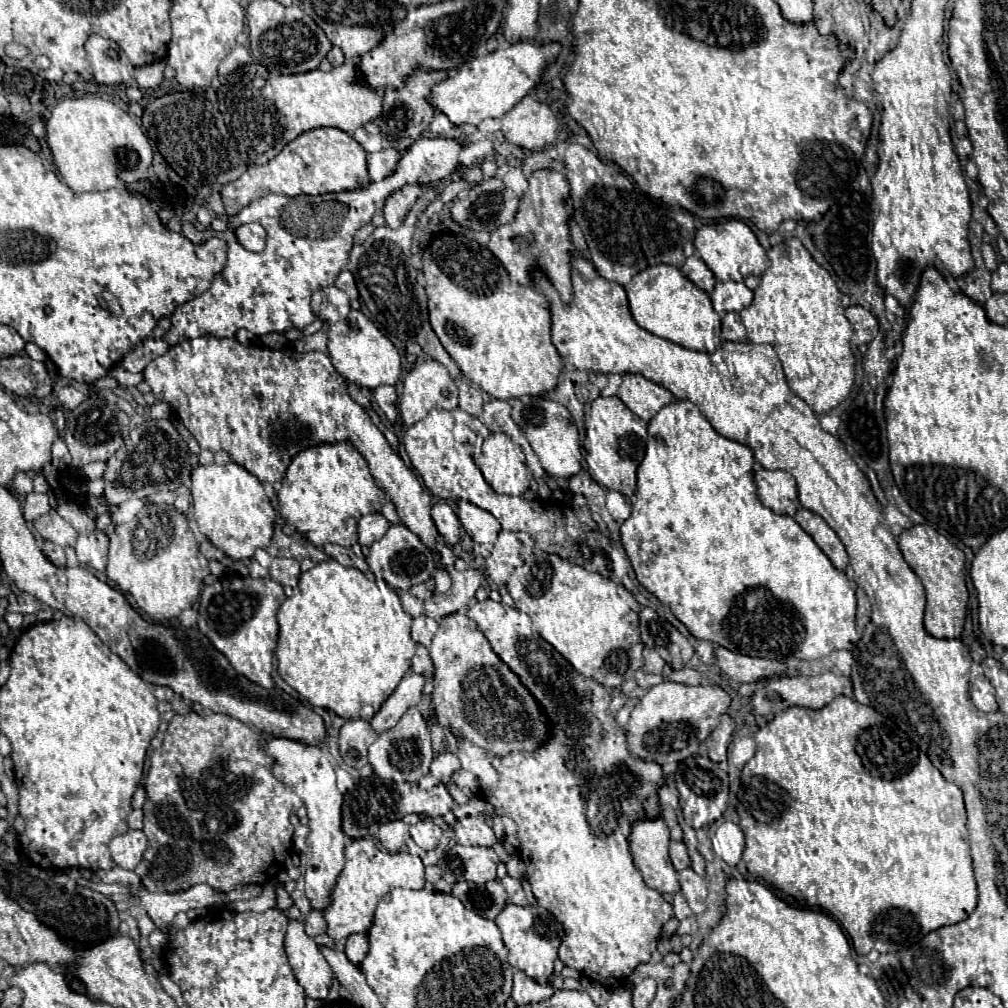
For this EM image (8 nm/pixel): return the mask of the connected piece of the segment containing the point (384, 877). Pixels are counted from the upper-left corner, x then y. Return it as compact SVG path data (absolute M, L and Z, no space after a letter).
M357 839L345 847L345 867L337 877L331 895L331 905L323 911L327 921L327 935L335 941L345 941L353 933L367 933L373 921L377 901L395 887L421 889L425 885L423 863L417 855L383 851L373 839Z

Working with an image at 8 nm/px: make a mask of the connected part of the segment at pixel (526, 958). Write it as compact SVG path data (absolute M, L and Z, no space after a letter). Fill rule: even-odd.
M507 905L499 913L495 923L497 923L497 927L503 935L503 943L509 951L509 965L515 969L521 969L529 979L537 981L539 985L549 983L551 975L553 975L553 963L557 959L557 949L565 935L563 925L555 919L555 915L543 907Z

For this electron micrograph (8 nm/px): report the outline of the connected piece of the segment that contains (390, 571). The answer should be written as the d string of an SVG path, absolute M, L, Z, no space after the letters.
M393 525L383 539L375 541L371 545L371 553L367 557L367 563L369 563L369 569L373 571L375 577L383 577L385 583L393 589L403 589L407 591L409 587L413 585L419 585L419 583L425 583L433 571L437 569L437 557L433 555L431 549L427 549L421 539L411 533L405 525Z

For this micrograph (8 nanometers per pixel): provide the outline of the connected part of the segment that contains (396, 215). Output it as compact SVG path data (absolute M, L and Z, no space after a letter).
M411 183L411 185L405 185L405 187L393 191L387 197L385 207L383 207L383 217L391 229L397 229L403 223L405 215L409 213L409 209L417 201L417 197L423 193L423 189L425 189L423 185Z

